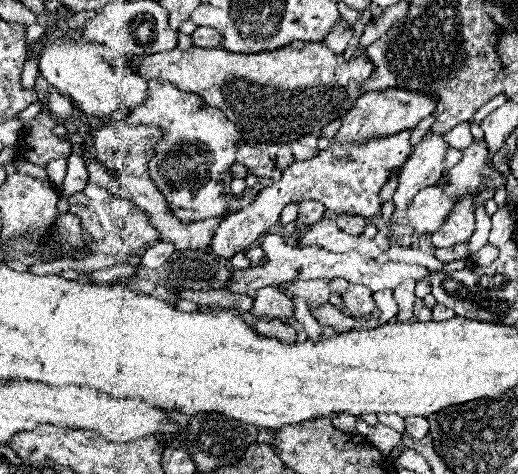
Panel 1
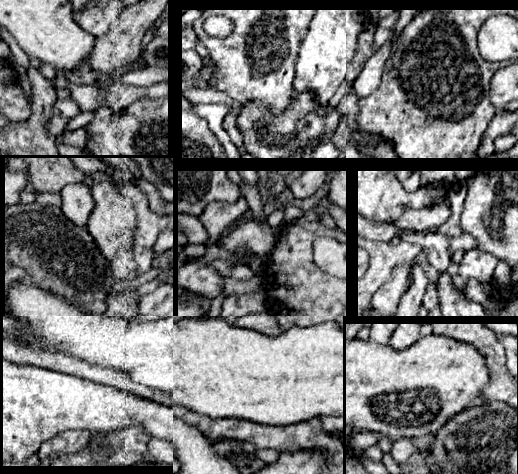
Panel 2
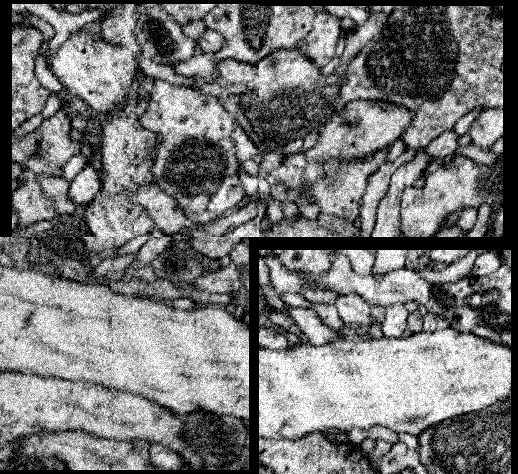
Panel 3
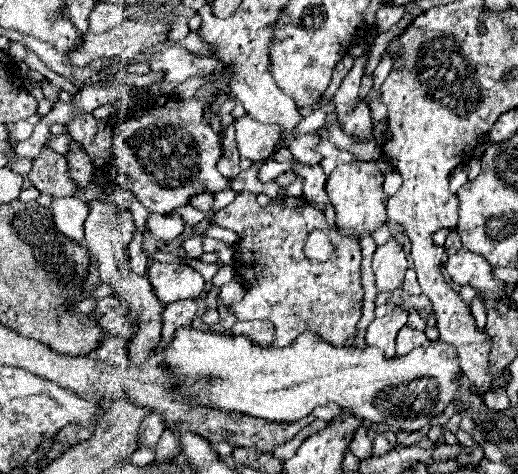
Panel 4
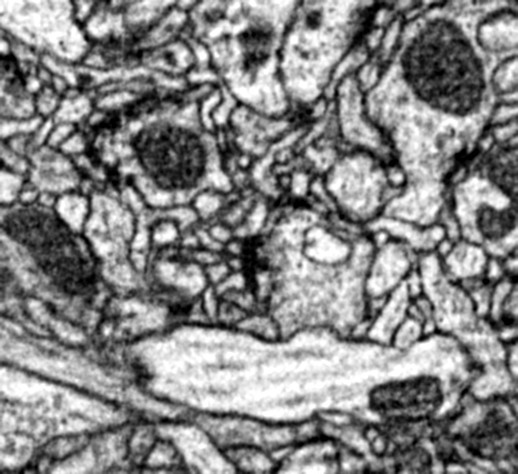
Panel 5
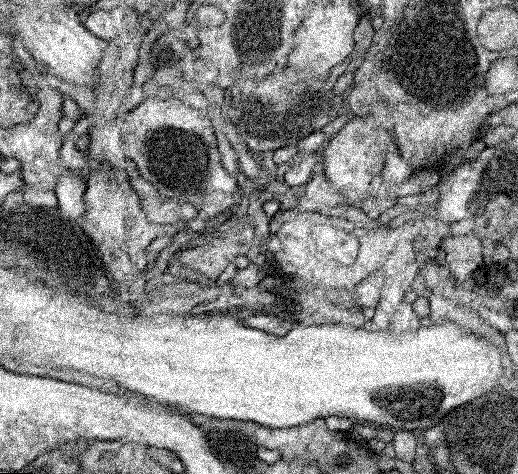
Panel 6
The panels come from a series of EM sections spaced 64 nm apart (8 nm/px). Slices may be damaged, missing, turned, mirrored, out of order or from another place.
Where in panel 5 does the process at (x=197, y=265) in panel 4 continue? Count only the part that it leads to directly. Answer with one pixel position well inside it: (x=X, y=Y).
(x=222, y=271)

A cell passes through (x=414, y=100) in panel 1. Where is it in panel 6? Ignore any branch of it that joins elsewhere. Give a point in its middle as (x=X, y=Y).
(x=354, y=163)

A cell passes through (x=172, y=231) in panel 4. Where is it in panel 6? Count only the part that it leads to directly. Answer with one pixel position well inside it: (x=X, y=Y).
(x=153, y=252)

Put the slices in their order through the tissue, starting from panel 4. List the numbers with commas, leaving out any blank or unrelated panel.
4, 5, 2, 6, 3, 1

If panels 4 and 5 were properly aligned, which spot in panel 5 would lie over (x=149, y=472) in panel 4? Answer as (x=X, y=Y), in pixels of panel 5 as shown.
(x=149, y=472)

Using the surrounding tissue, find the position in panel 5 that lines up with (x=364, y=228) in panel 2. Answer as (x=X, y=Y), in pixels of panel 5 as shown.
(x=352, y=216)

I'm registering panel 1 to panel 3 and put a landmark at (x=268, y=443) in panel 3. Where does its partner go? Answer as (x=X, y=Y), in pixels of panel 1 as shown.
(x=276, y=430)

